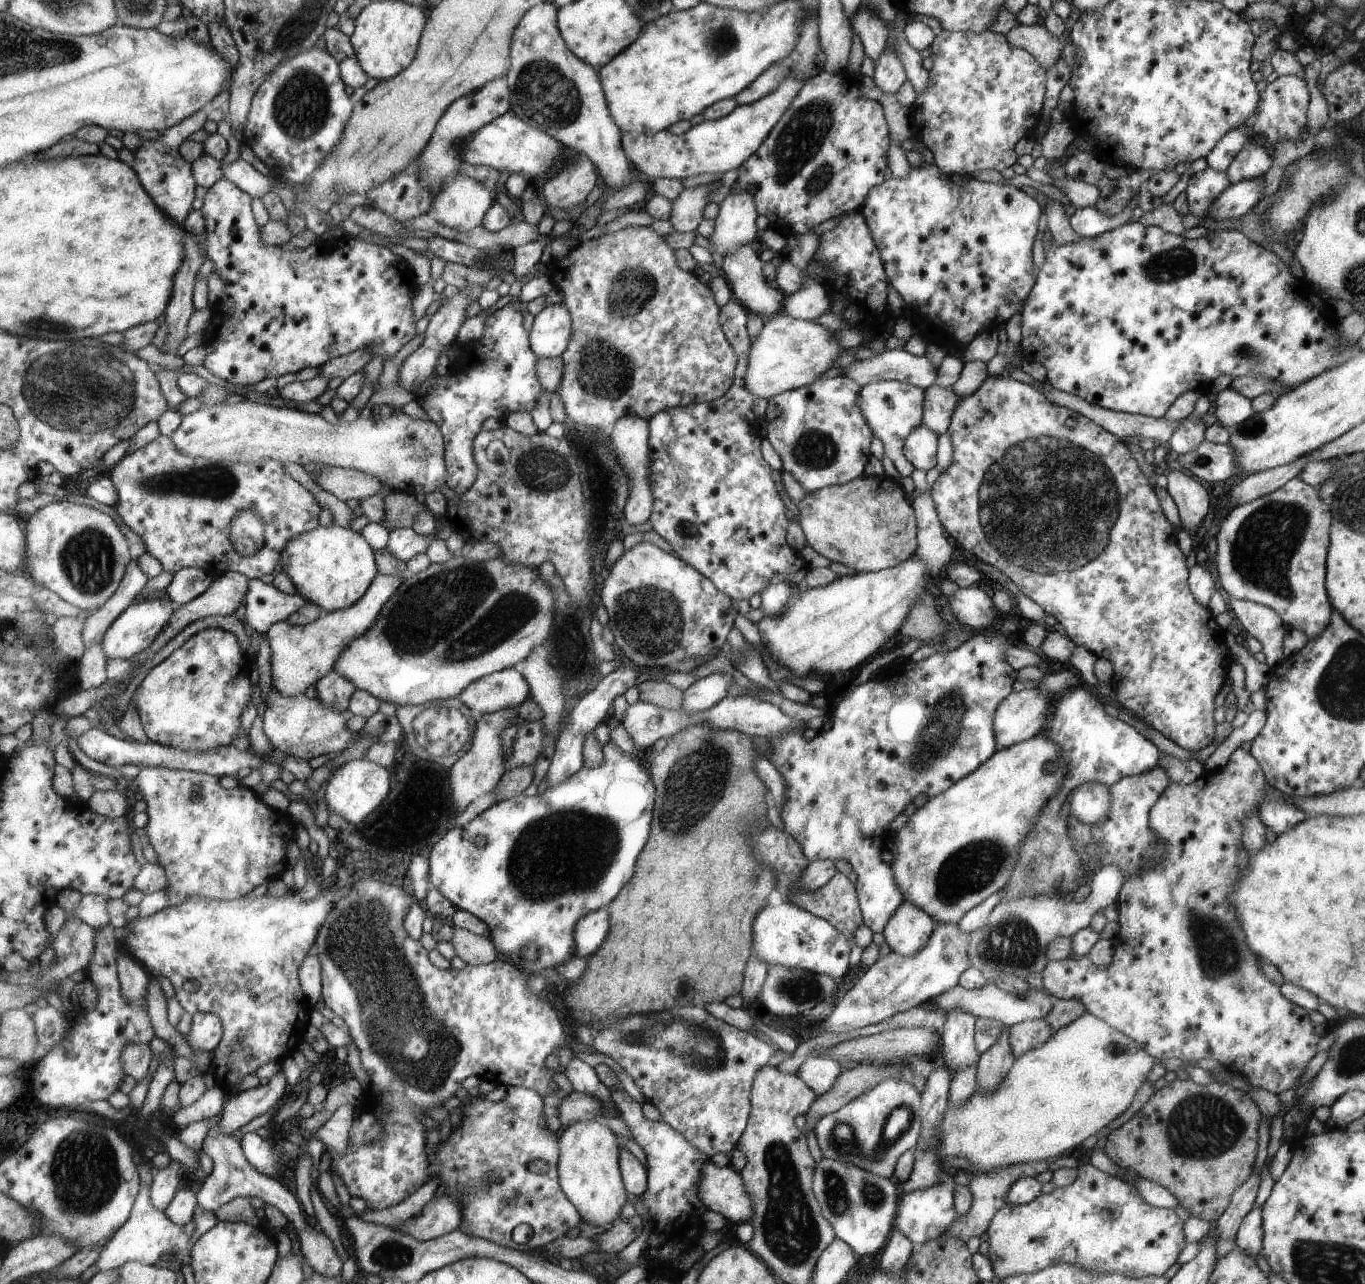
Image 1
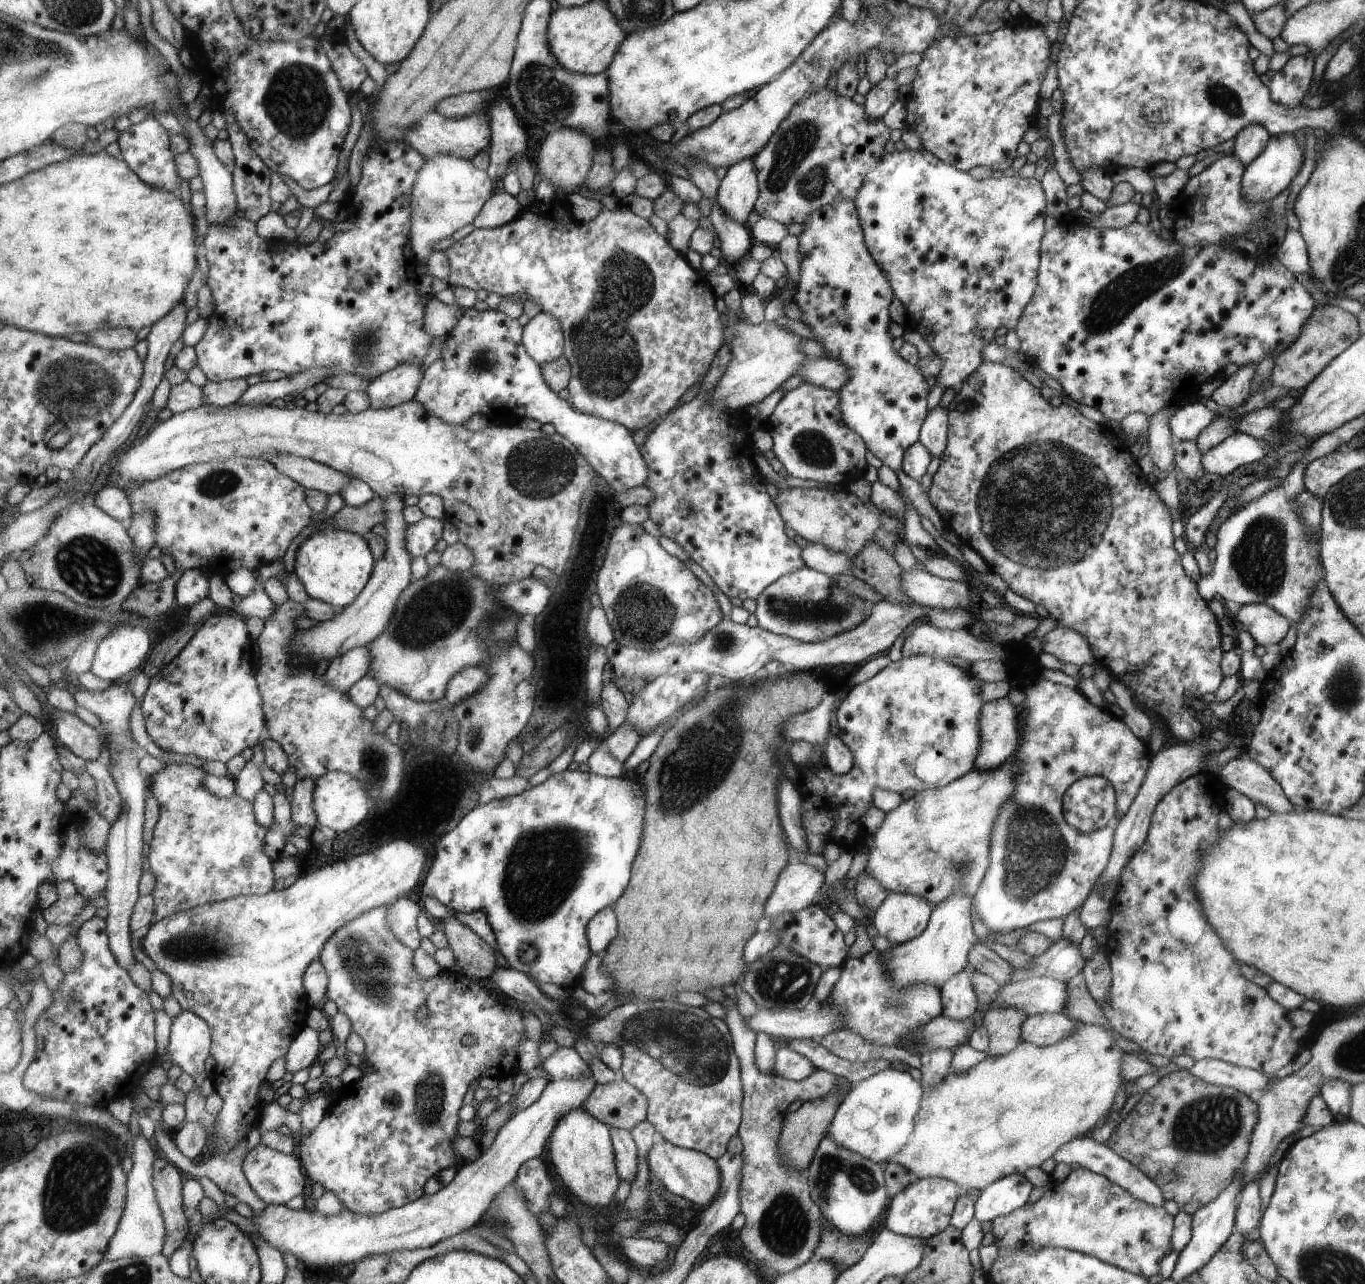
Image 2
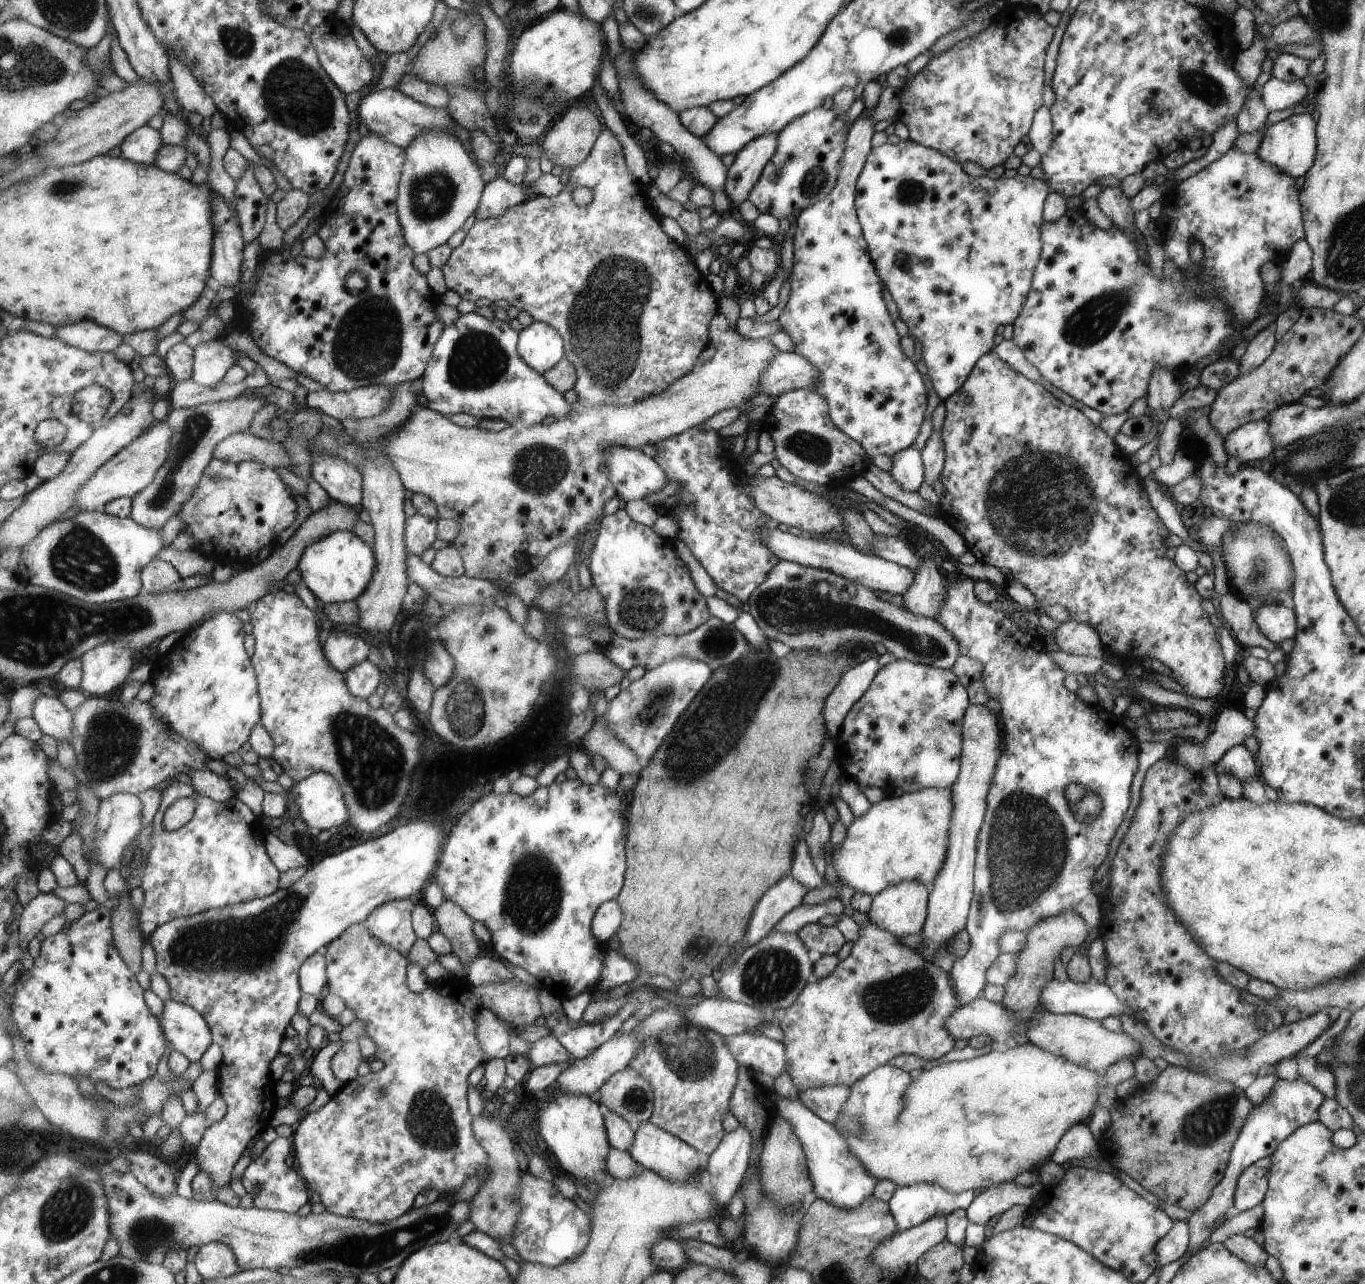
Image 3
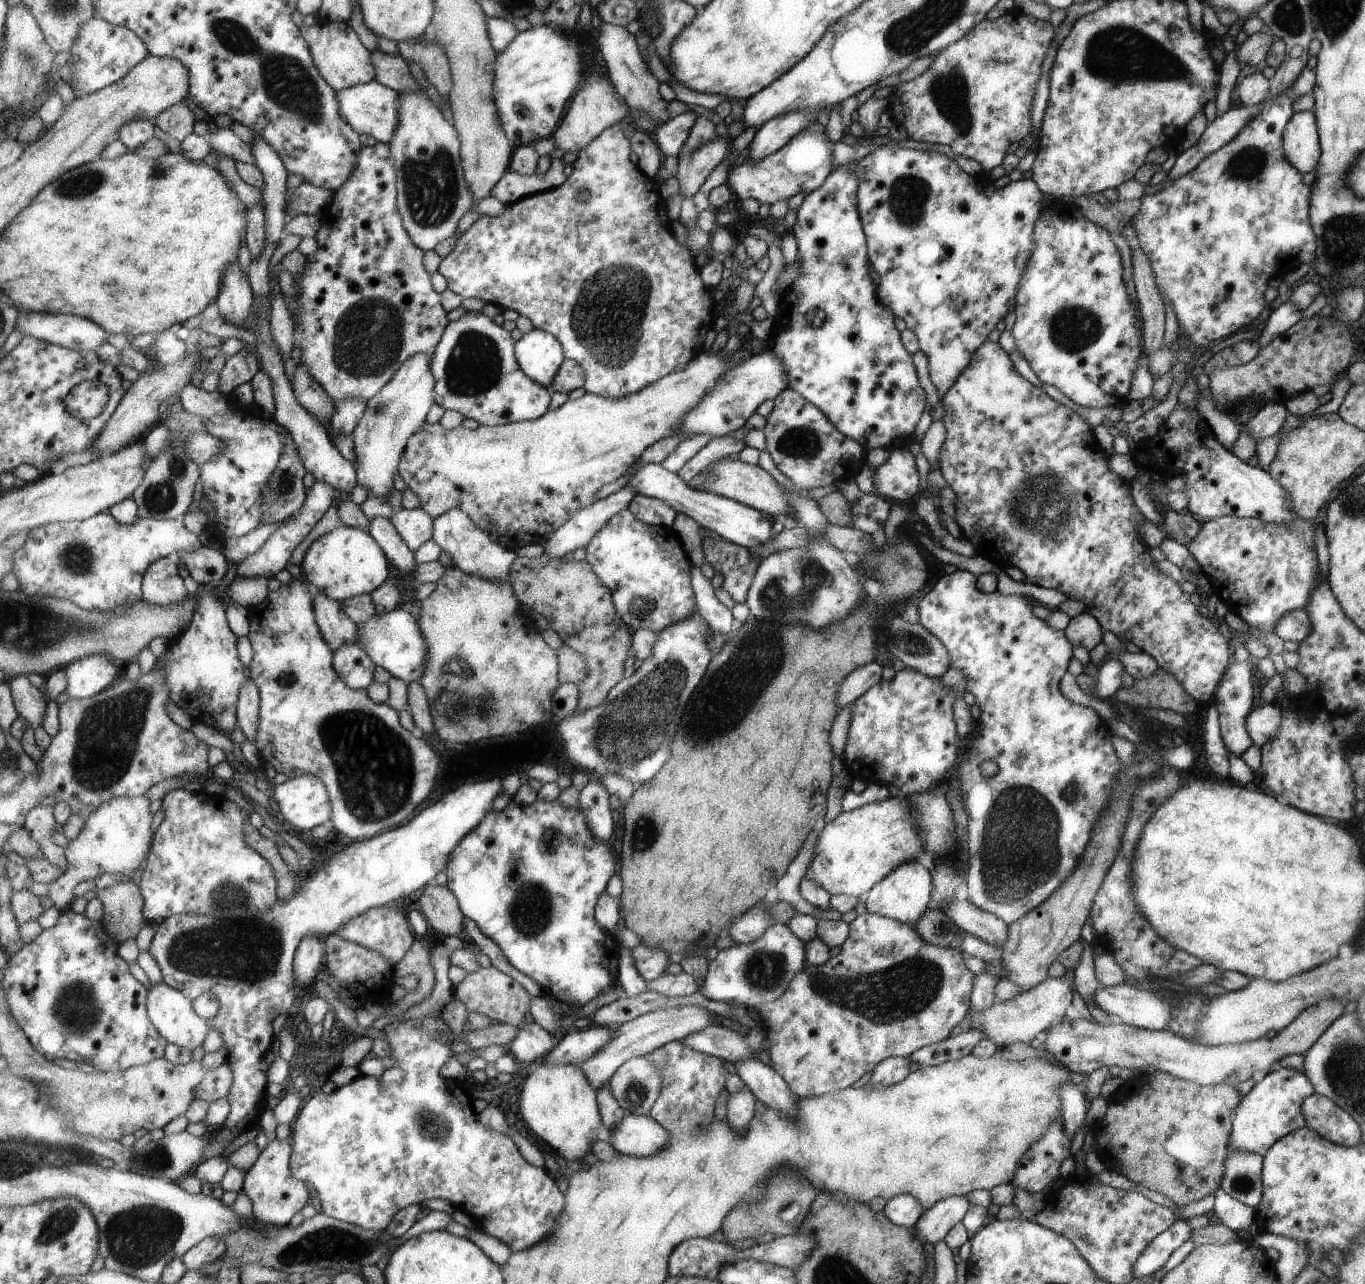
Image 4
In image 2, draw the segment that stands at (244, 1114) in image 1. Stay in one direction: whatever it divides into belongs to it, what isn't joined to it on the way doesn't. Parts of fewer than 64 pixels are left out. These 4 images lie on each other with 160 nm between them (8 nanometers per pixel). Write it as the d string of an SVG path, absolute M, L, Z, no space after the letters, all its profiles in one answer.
M303 1028L293 1044L289 1046L287 1056L287 1068L291 1074L297 1074L299 1070L310 1068L316 1064L319 1059L319 1054L322 1052L320 1033L311 1028Z

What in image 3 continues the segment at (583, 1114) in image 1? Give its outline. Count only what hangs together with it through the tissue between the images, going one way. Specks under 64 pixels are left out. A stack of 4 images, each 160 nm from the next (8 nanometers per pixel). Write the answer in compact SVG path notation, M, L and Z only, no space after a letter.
M633 1066L616 1072L592 1097L606 1111L614 1112L636 1125L639 1125L640 1122L649 1121L654 1113L654 1088L648 1079L640 1073L639 1068L633 1068Z

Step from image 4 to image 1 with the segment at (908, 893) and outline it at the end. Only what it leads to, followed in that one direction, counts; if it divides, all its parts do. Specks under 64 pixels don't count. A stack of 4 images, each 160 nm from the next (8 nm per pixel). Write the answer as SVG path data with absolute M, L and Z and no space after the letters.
M903 902L881 933L891 950L908 957L916 955L925 946L936 925L923 909Z

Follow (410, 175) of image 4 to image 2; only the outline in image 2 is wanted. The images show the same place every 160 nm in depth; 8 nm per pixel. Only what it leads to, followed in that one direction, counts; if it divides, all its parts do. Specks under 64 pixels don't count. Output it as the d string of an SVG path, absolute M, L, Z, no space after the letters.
M439 152L433 158L425 157L413 184L411 241L418 261L426 262L433 253L433 246L449 238L467 224L472 224L498 188L486 171L473 166L467 158Z

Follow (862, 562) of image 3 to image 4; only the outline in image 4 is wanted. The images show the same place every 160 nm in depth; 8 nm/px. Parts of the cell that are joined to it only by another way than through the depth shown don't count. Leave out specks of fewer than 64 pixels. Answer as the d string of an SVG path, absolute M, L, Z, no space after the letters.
M649 463L638 468L628 480L629 486L635 488L637 495L643 494L658 500L663 500L672 506L676 512L684 513L693 518L707 532L716 533L724 540L747 549L757 548L773 537L772 523L774 518L759 512L748 505L715 495L709 492L701 492L691 488L689 484L679 476L673 474L661 464Z

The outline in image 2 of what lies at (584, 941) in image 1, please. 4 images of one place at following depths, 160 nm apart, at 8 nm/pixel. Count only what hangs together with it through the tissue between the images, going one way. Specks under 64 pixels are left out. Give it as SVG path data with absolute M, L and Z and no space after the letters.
M613 905L601 910L589 922L588 936L594 954L606 951L613 938L617 937L617 916Z

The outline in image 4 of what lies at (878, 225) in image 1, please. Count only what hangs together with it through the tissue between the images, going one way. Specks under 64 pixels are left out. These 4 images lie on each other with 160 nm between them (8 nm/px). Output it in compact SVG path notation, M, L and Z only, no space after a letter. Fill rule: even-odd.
M888 145L874 147L869 154L863 156L854 165L853 172L859 182L859 190L856 192L856 206L859 210L860 222L863 226L864 236L868 238L868 258L872 264L874 276L877 279L877 289L881 304L885 306L894 316L903 320L906 329L911 330L918 339L919 351L921 351L928 361L929 379L939 394L939 399L952 387L960 377L961 372L971 363L973 352L981 344L985 343L987 334L993 330L993 326L1016 307L1016 295L1019 291L1021 276L1024 275L1025 264L1028 263L1029 256L1032 255L1032 231L1038 220L1039 202L1041 202L1041 192L1037 189L1033 180L1017 180L1009 182L1007 186L995 190L991 186L989 176L982 175L969 176L965 174L955 160L947 158L944 154L934 151L910 150L909 148L891 148ZM983 196L995 196L989 198L991 206L985 206Z

